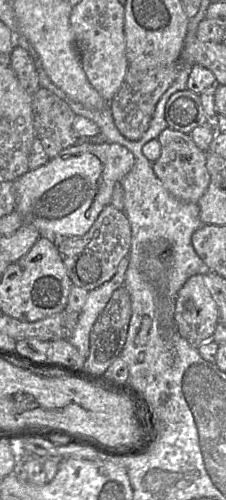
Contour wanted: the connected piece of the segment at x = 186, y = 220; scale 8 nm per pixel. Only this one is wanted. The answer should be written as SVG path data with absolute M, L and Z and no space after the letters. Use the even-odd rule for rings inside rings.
M17 37L17 38L18 38L18 43L20 43L31 54L31 56L34 59L34 63L39 75L40 86L42 88L47 88L48 90L52 91L55 95L57 95L59 98L64 100L71 107L71 109L75 112L76 115L88 118L91 121L95 122L99 126L101 134L105 138L105 142L120 144L126 147L134 156L134 165L132 169L120 181L121 186L123 188L123 192L124 192L124 213L130 222L131 232L132 232L131 244L130 244L131 247L129 251L129 265L125 274L125 286L129 292L129 295L131 298L131 309L133 310L133 313L135 313L135 316L139 315L139 305L141 305L141 309L143 310L142 315L145 314L146 319L151 318L151 320L157 320L158 324L160 325L160 320L159 320L160 290L161 290L161 295L164 295L166 297L170 297L176 300L178 291L182 288L182 286L191 276L198 273L206 275L208 272L210 272L208 270L208 267L205 266L204 262L197 255L192 245L193 233L196 230L198 230L202 225L204 225L200 219L199 206L197 205L197 203L182 202L177 198L175 198L172 194L170 194L169 191L163 186L162 182L155 175L152 167L153 163L146 158L142 150L143 146L146 143L148 143L153 139L157 139L159 134L168 127L168 124L165 118L166 104L169 98L171 97L171 95L173 95L175 92L188 89L187 82L188 82L189 74L191 71L191 66L193 65L189 65L186 62L181 62L181 61L179 62L179 73L176 79L174 80L174 82L171 84L171 86L166 90L166 92L159 99L147 131L139 140L131 141L125 138L117 128L114 122L112 112L109 109L109 103L107 104L107 106L101 109L87 108L83 104L70 98L62 89L60 89L57 85L55 85L51 81L51 79L48 77L43 67L41 58L33 48L33 46L30 45L30 43L25 38L21 38L21 37ZM159 240L164 241L168 245L169 251L168 251L168 257L166 259L165 277L162 279L160 283L154 283L144 275L142 271L142 263L143 263L143 259L144 259L147 247L151 243Z

